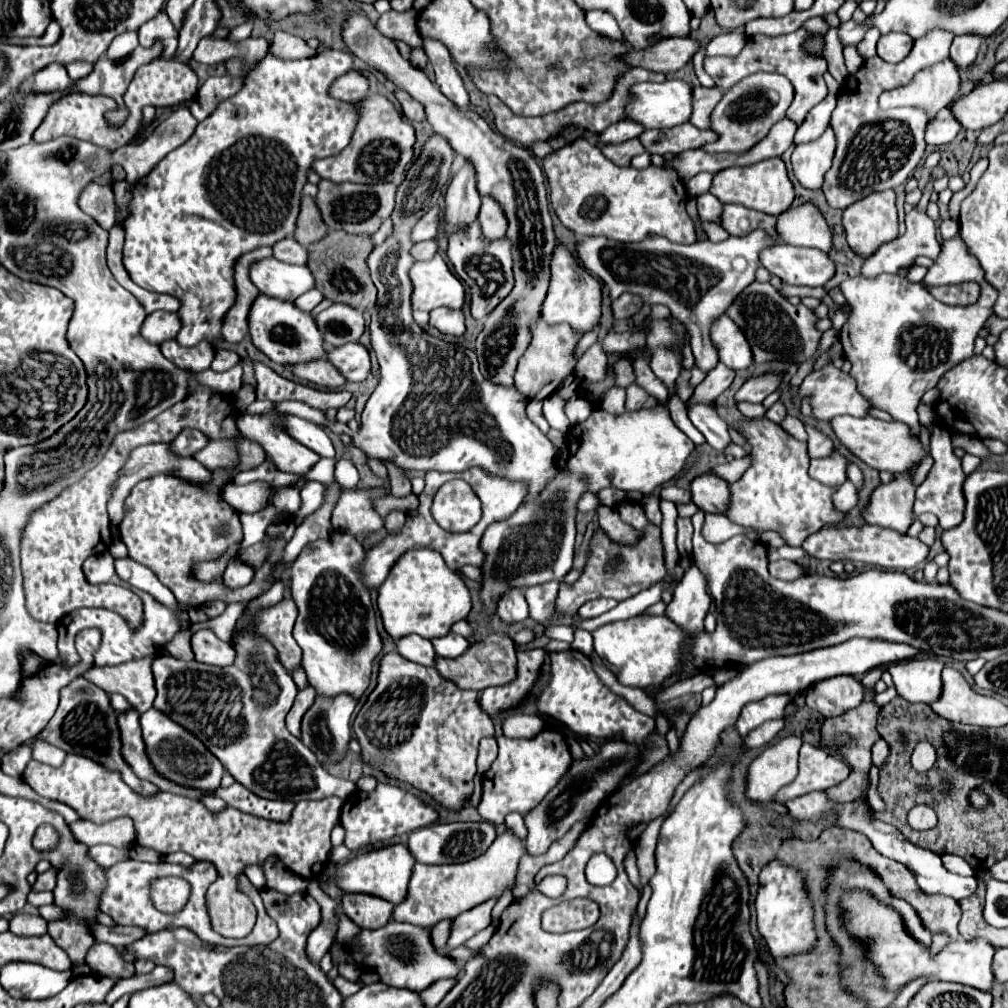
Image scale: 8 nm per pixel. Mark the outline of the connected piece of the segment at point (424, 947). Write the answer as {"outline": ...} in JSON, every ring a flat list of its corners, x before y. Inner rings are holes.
{"outline":[[389,920,379,930,361,930,355,944,349,946,353,952,363,954,363,968,373,970,379,974,379,980,393,988,405,988,411,992,423,992,437,980,445,978,459,978,463,972,457,962,447,956,445,952,439,952,435,944,431,944,431,932,427,928,419,928,405,922]]}

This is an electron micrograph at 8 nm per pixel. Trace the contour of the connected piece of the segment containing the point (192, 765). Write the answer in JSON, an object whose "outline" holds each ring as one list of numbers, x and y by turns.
{"outline":[[149,708,141,714,141,730,143,742,147,742,147,756,151,764,155,764,155,772,159,772,159,776,167,776,167,780,175,780,175,784,199,788,199,792,205,794,201,802,212,812,219,812,227,806,222,799,213,796,213,790,221,786,221,776,225,770,221,762,211,752,207,752,203,742,199,742,193,734,183,730,179,724,155,708]]}

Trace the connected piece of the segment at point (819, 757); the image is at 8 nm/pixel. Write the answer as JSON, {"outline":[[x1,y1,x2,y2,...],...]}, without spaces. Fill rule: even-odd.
{"outline":[[803,744,801,752,799,752,799,774,797,778,783,786,773,800,783,804,789,802,791,798,799,798,807,792,813,790,823,790,823,786,833,786,839,784,841,780,845,780,849,776,849,766,833,756,829,756,827,752,811,746,811,744]]}

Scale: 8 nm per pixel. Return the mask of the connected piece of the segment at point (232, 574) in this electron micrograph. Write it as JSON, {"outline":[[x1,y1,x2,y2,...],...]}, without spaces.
{"outline":[[231,558,231,564,227,564,223,580,229,588,239,588,239,586,247,586,253,578,251,568,247,568,247,564,235,564,235,558]]}

